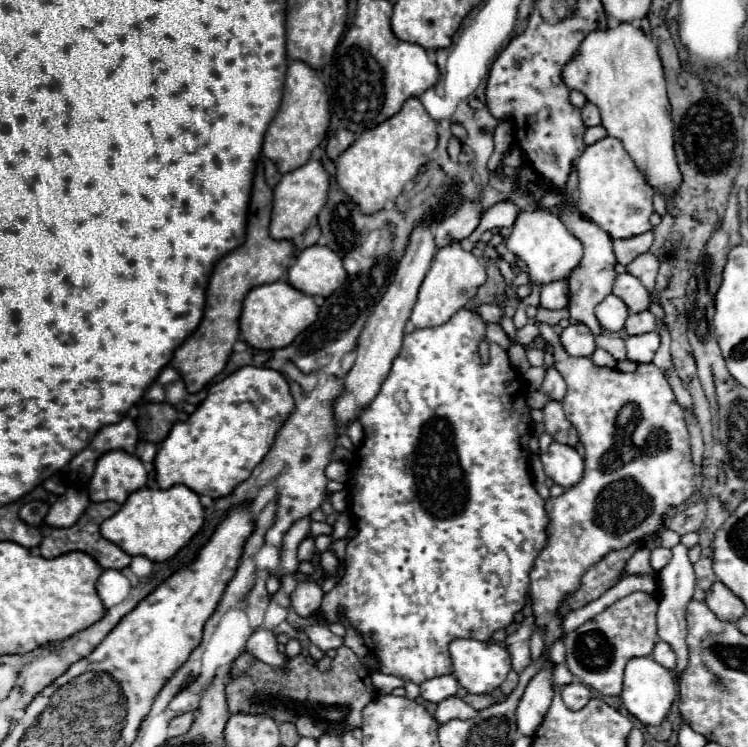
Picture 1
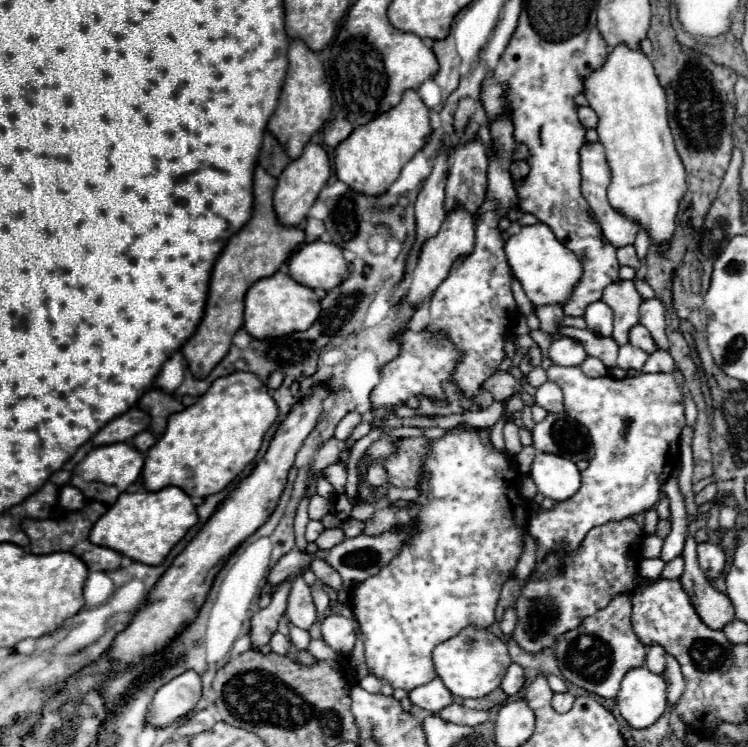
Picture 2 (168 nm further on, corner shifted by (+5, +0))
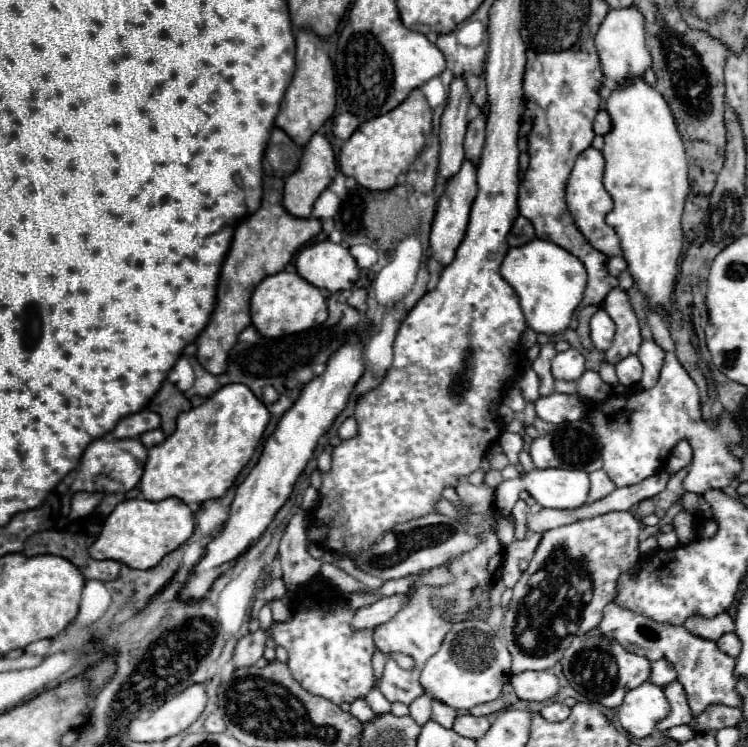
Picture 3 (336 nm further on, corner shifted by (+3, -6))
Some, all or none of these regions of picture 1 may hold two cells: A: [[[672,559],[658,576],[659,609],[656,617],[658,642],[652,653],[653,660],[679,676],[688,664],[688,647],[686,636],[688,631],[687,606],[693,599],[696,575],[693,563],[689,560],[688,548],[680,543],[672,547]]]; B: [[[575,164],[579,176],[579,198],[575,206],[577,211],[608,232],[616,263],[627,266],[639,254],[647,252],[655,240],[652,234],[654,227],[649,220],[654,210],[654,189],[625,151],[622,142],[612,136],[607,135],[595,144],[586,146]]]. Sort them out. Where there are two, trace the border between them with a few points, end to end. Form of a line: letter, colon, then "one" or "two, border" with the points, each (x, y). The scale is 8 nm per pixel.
A: two, border (659, 640), (667, 643), (674, 652), (676, 656), (674, 670)
B: two, border (651, 231), (647, 230), (631, 237), (612, 239)

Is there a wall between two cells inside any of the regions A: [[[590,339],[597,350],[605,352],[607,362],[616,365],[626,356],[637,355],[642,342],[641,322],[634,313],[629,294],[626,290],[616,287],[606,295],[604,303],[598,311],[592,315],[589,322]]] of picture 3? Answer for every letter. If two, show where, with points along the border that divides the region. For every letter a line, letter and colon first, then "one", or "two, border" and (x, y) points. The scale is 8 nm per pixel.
A: two, border (601, 306), (615, 326), (612, 340), (605, 351)

